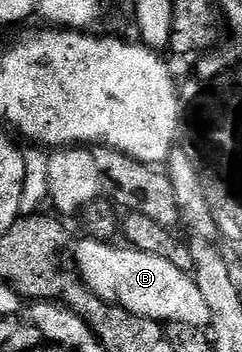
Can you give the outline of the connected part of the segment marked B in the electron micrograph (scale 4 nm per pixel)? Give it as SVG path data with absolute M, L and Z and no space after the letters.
M84 238L72 249L81 281L109 304L117 304L136 316L158 322L183 322L204 329L210 323L209 307L196 279L186 269L175 266L159 254L147 254L117 242Z

